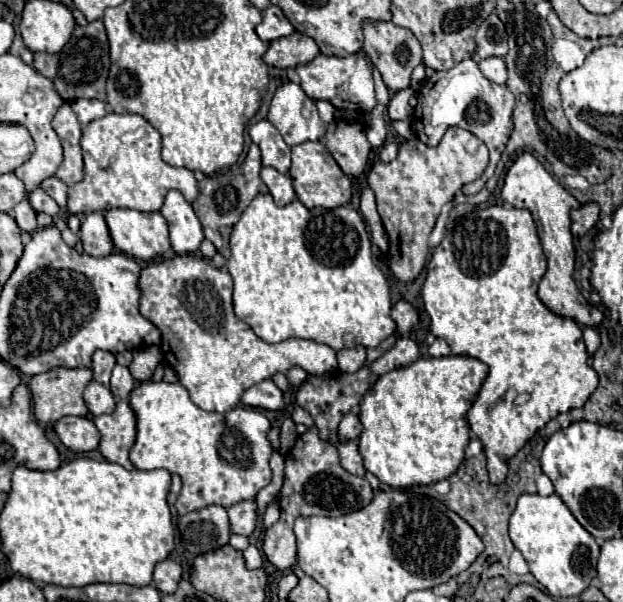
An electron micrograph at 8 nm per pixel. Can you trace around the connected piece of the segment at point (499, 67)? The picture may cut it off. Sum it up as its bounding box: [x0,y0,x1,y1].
[478,58,508,84]

